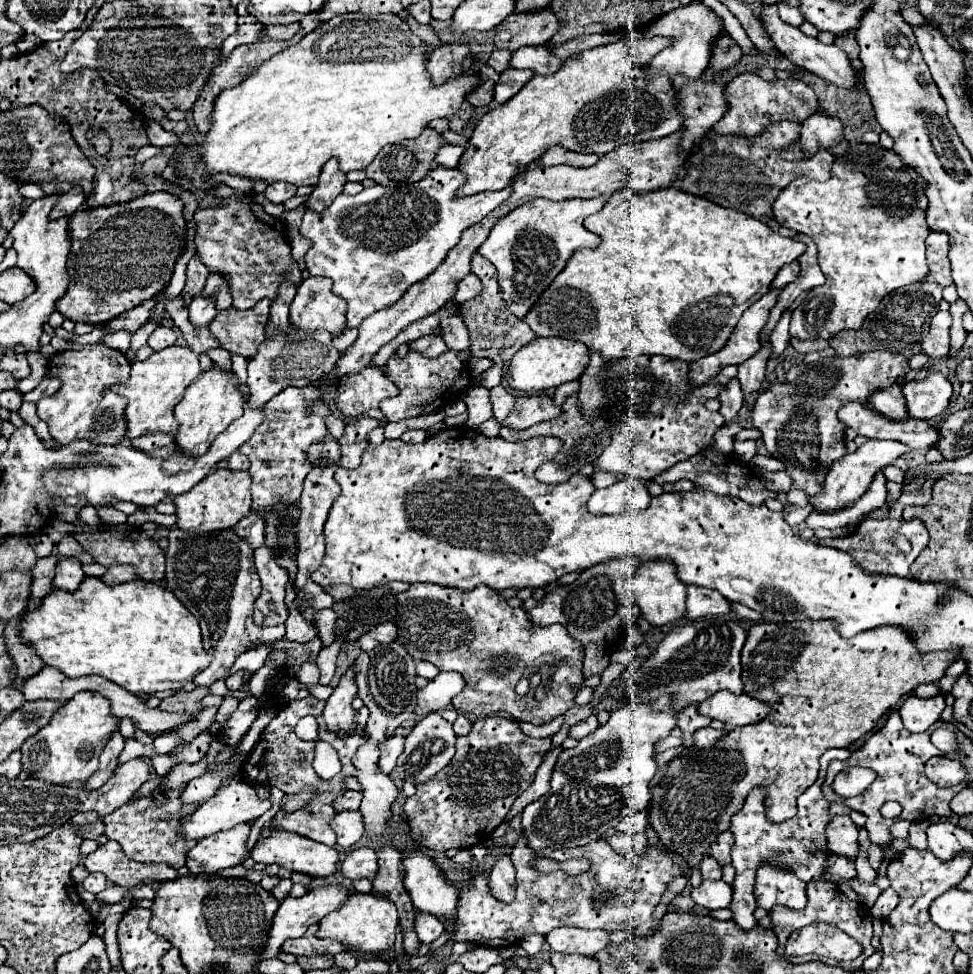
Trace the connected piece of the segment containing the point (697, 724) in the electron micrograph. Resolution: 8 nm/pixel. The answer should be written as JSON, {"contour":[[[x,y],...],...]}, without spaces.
{"contour":[[[692,705],[678,715],[676,725],[682,731],[682,749],[688,749],[694,745],[694,733],[702,727],[710,727],[710,721],[706,721],[706,717],[702,717],[700,713],[696,713],[696,705]]]}

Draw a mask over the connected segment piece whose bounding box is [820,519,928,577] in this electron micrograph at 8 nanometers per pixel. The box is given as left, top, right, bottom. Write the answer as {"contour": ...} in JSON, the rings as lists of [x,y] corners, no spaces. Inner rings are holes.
{"contour":[[[864,519],[856,527],[856,531],[850,533],[848,537],[824,539],[820,543],[850,553],[852,557],[856,557],[856,561],[860,561],[860,565],[864,565],[864,569],[870,569],[874,573],[896,573],[896,575],[908,577],[910,565],[914,563],[918,553],[928,545],[928,531],[926,531],[926,527],[924,527],[924,523],[920,519],[910,519],[910,521],[906,521],[906,519]],[[894,535],[904,535],[910,541],[912,549],[906,551],[906,553],[900,551],[892,543]]]}

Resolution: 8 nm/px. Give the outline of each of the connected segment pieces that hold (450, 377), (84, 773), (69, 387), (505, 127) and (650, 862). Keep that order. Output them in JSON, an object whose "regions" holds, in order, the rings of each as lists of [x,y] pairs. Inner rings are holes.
{"regions":[[[[408,349],[404,357],[398,357],[394,353],[384,367],[384,375],[392,379],[392,383],[400,389],[400,393],[394,399],[382,401],[380,411],[388,421],[402,421],[402,419],[434,413],[444,405],[460,399],[470,387],[470,373],[466,369],[470,359],[472,359],[470,351],[454,351],[454,349],[448,349],[434,359],[422,357],[416,349]]],[[[80,691],[60,707],[60,711],[56,711],[56,717],[52,717],[36,737],[30,737],[22,745],[22,769],[48,783],[84,783],[98,769],[98,757],[112,733],[118,729],[118,723],[118,717],[110,713],[110,701],[106,697],[92,691]]],[[[102,343],[88,345],[82,351],[56,353],[50,359],[48,373],[60,377],[62,387],[56,395],[38,401],[38,417],[48,423],[50,435],[60,445],[78,439],[92,441],[94,445],[122,445],[126,435],[126,399],[108,399],[106,393],[112,385],[130,377],[130,361],[124,353]]],[[[668,37],[622,39],[612,45],[584,51],[578,59],[566,59],[562,69],[552,77],[534,75],[510,101],[490,109],[476,125],[468,141],[470,145],[464,149],[458,163],[458,169],[466,175],[466,183],[456,195],[466,197],[508,187],[520,171],[526,171],[528,165],[536,163],[552,145],[560,145],[576,153],[610,153],[632,139],[650,141],[676,133],[680,129],[680,117],[676,117],[676,105],[672,105],[670,79],[656,77],[656,81],[644,81],[644,65],[670,43],[672,39]]],[[[520,835],[516,847],[512,849],[512,863],[516,867],[516,901],[512,901],[512,905],[504,905],[502,901],[496,901],[490,893],[488,893],[488,875],[478,875],[474,879],[470,879],[466,885],[462,885],[460,891],[460,901],[458,901],[458,911],[456,911],[456,933],[454,939],[456,941],[464,941],[464,943],[476,943],[476,945],[486,945],[486,947],[508,947],[514,945],[518,941],[522,941],[526,935],[532,933],[540,933],[546,935],[548,931],[556,929],[556,927],[580,927],[580,929],[604,929],[608,933],[622,929],[622,931],[632,931],[636,929],[636,935],[646,935],[652,927],[652,911],[654,907],[660,903],[662,893],[666,891],[666,885],[674,879],[680,877],[682,871],[680,867],[674,863],[670,853],[658,851],[656,847],[650,847],[648,853],[636,861],[630,861],[624,855],[614,853],[614,849],[604,841],[594,841],[592,845],[580,847],[580,849],[540,849],[540,853],[536,853],[534,849],[528,849],[528,845],[524,845],[524,837]],[[538,857],[548,857],[554,859],[558,863],[568,861],[572,857],[586,857],[592,861],[590,871],[586,871],[584,875],[578,877],[570,877],[562,871],[552,871],[552,873],[540,873],[534,867],[534,859]]]]}

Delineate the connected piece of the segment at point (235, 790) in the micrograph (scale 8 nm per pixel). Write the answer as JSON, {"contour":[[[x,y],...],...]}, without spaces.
{"contour":[[[232,777],[230,783],[222,789],[216,791],[214,797],[210,797],[194,815],[186,817],[180,827],[184,833],[184,837],[192,837],[192,839],[202,839],[202,837],[208,837],[212,833],[218,833],[218,831],[226,831],[226,829],[232,829],[234,825],[238,823],[252,823],[256,821],[260,815],[264,815],[268,809],[272,807],[272,801],[270,799],[260,799],[256,795],[256,789],[246,783],[242,777]]]}

